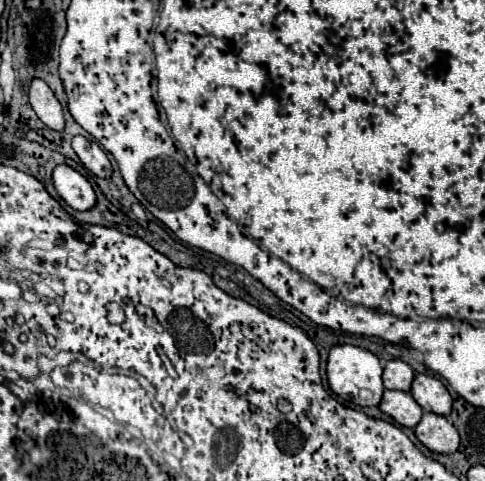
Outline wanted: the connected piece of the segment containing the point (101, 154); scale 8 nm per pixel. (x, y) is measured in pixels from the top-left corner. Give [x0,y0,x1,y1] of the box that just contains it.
[72,136,112,178]

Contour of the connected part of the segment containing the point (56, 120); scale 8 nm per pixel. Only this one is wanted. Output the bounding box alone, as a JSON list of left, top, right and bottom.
[30,80,64,130]

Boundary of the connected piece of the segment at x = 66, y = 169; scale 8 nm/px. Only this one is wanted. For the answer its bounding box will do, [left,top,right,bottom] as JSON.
[52,164,96,210]

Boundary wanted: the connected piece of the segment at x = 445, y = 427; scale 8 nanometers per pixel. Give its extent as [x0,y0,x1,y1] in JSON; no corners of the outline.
[416,412,460,454]

